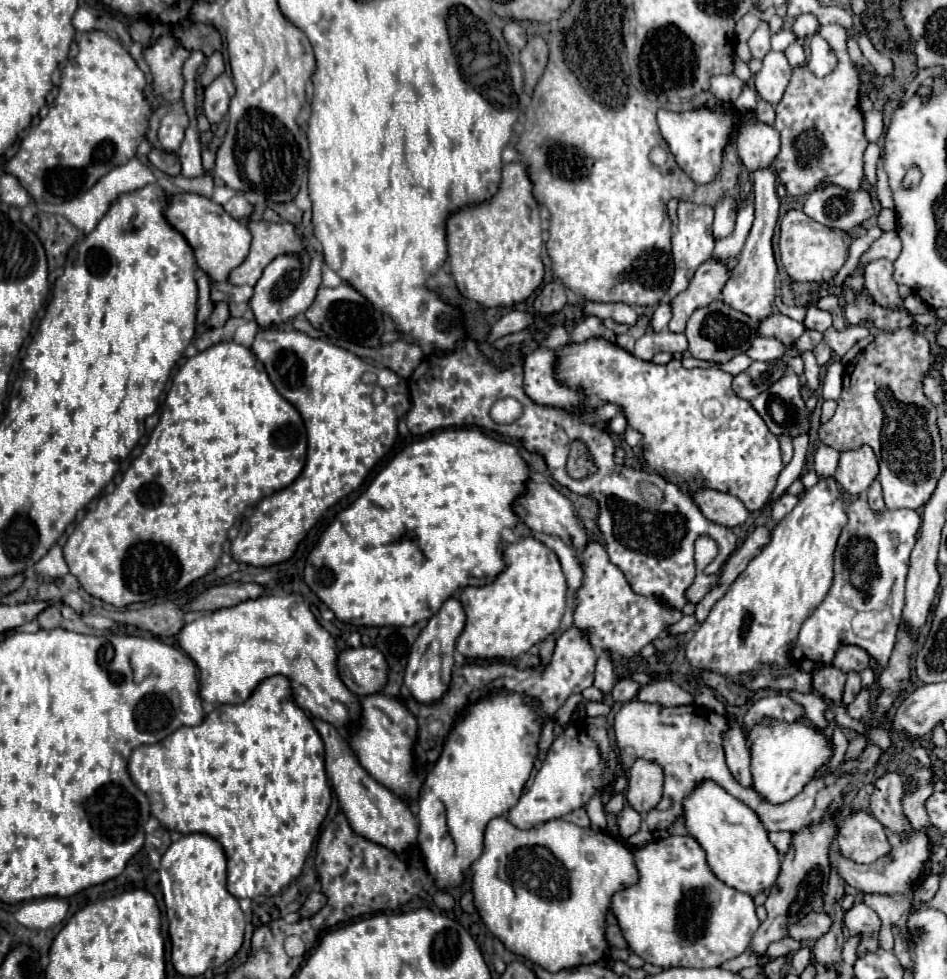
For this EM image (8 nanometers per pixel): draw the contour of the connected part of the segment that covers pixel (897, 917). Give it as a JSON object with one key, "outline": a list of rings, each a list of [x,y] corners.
{"outline":[[[864,895],[864,903],[872,907],[880,919],[882,919],[882,929],[880,929],[880,943],[884,949],[894,947],[892,939],[892,923],[904,921],[908,915],[912,898],[903,895],[901,897],[884,897],[884,895]]]}

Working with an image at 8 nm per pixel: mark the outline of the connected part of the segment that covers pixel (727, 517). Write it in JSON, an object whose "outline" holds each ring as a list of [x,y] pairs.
{"outline":[[[702,489],[694,493],[692,499],[710,521],[726,527],[740,527],[742,521],[746,521],[750,515],[750,511],[742,505],[742,501],[738,501],[734,495],[728,493]]]}

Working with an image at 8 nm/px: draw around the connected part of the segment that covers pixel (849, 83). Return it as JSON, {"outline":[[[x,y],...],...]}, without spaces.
{"outline":[[[828,25],[820,31],[824,31],[824,39],[832,45],[838,61],[844,65],[836,65],[836,69],[822,79],[810,73],[808,67],[796,69],[782,101],[776,105],[774,129],[780,133],[782,147],[774,159],[774,171],[790,195],[810,193],[820,183],[832,183],[846,191],[858,191],[864,183],[862,157],[868,141],[864,137],[864,121],[858,105],[860,73],[848,57],[846,29]]]}

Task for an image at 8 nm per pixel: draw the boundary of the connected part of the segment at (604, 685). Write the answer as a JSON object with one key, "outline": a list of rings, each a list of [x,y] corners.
{"outline":[[[602,653],[602,655],[598,657],[594,687],[600,689],[602,693],[610,693],[612,687],[614,687],[614,665],[612,665],[608,653]]]}

